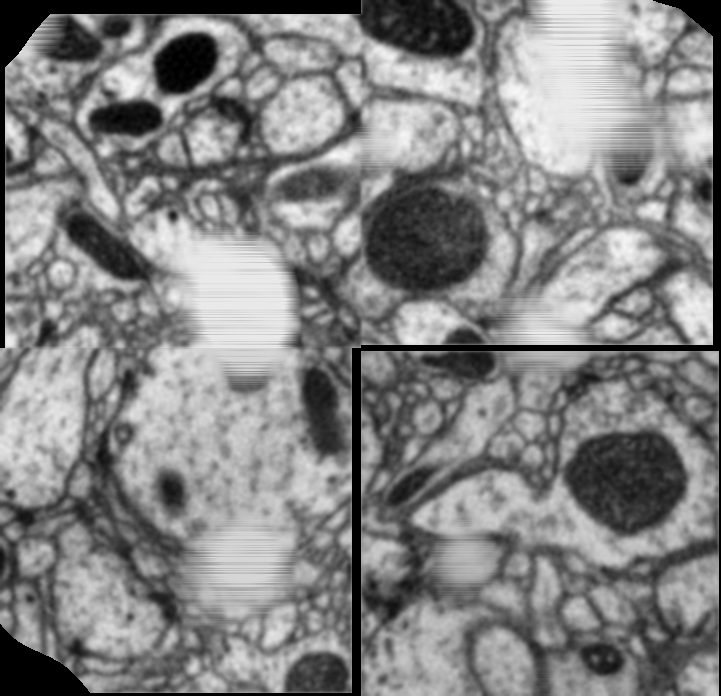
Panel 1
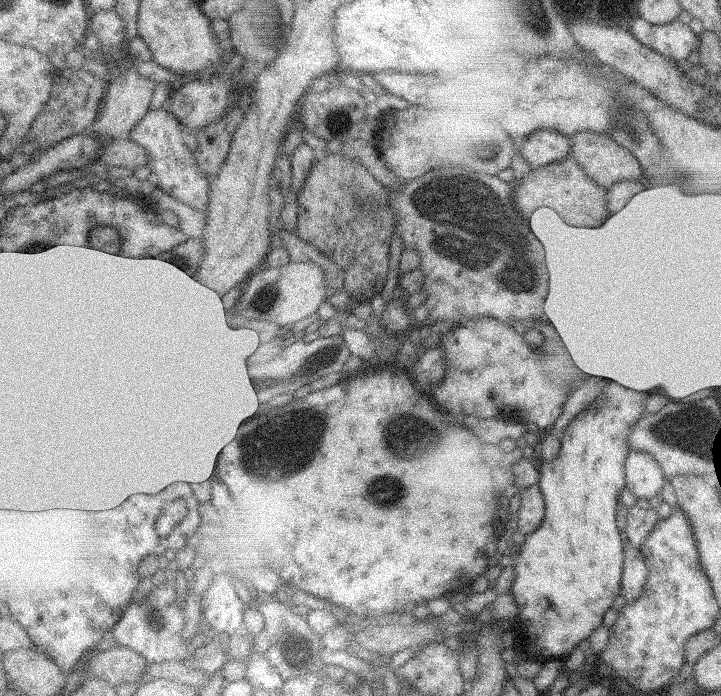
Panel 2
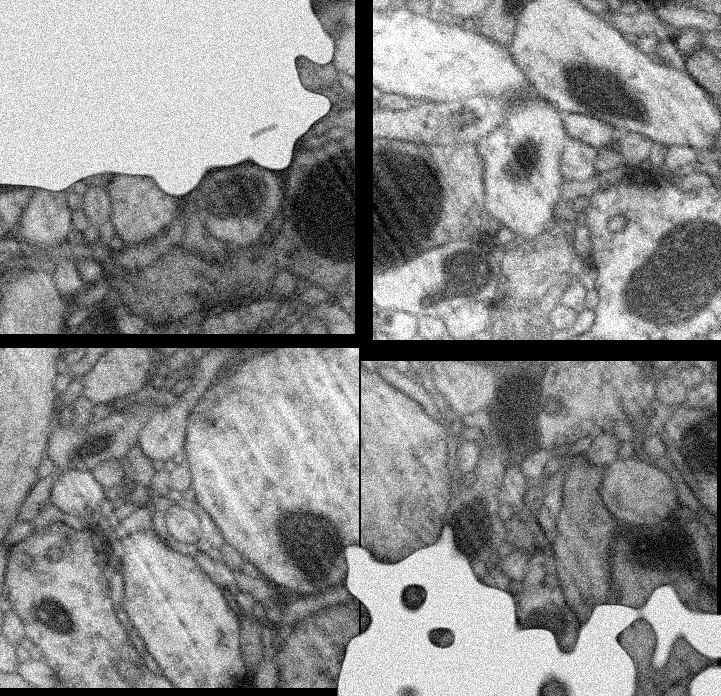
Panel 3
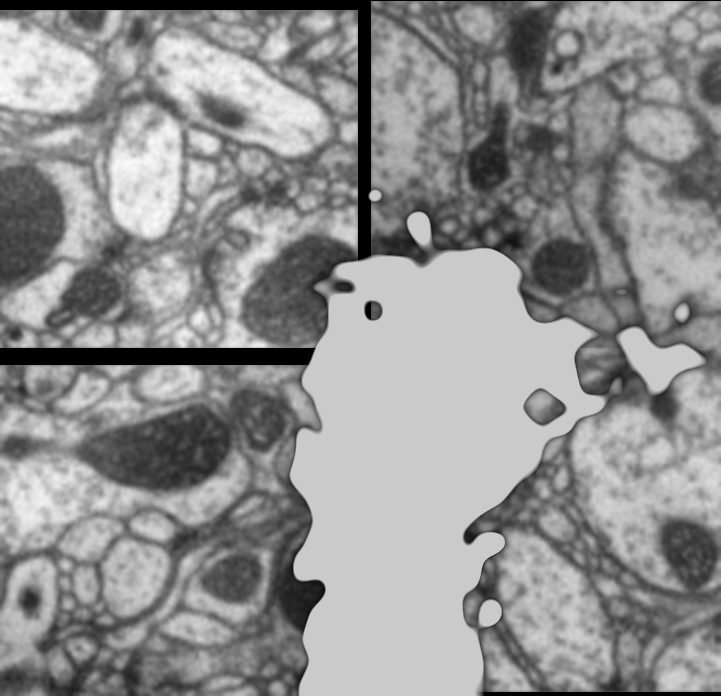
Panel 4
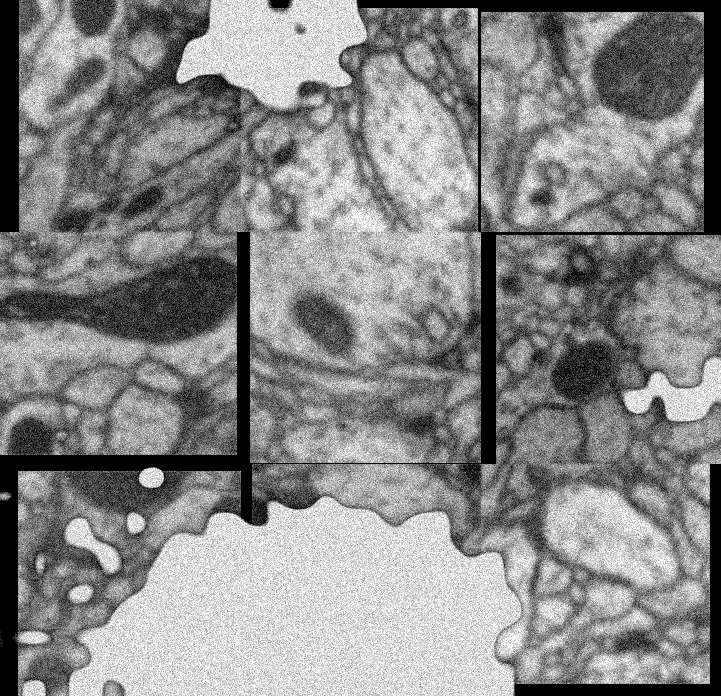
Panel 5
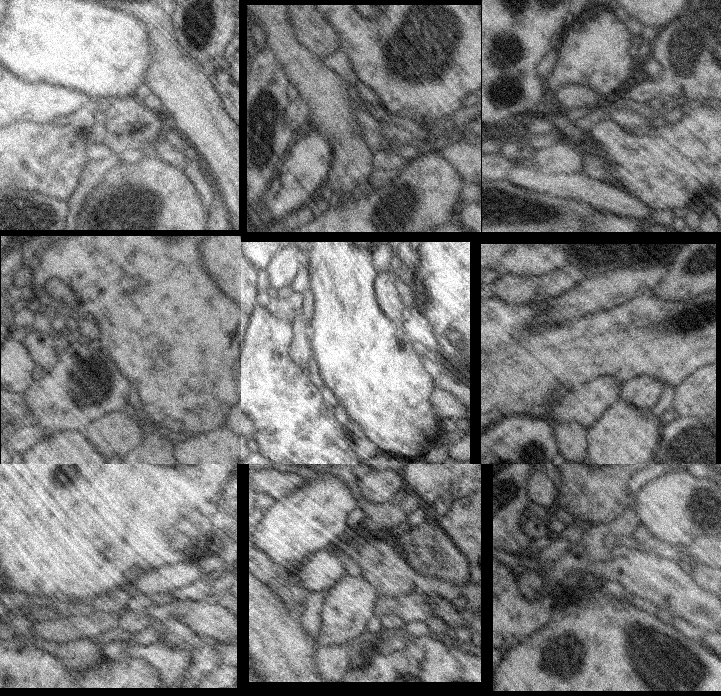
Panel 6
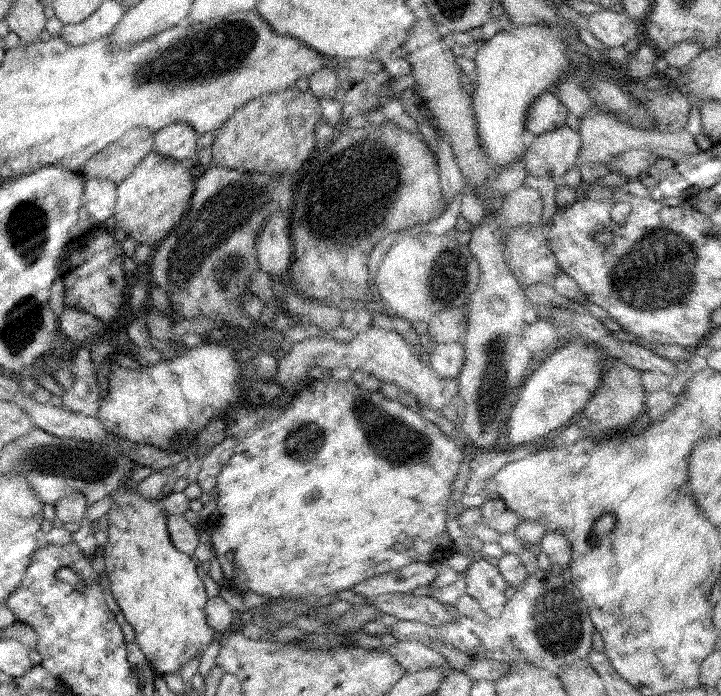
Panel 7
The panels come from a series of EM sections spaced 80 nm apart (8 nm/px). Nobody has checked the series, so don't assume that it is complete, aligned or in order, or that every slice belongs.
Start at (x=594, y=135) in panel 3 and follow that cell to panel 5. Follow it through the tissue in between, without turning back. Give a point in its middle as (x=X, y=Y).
(x=552, y=578)

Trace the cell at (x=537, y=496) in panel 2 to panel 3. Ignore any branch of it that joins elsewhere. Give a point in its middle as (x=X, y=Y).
(x=182, y=525)

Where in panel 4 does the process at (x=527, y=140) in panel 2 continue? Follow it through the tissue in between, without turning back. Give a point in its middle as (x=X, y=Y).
(x=153, y=527)

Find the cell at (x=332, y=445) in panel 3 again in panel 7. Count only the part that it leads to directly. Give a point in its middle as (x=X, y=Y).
(x=335, y=495)

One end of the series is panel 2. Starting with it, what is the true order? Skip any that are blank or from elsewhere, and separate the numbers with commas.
2, 6, 7, 1, 5, 4, 3

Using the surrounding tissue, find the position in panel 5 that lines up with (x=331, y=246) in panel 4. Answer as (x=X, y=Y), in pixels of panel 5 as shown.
(x=684, y=20)

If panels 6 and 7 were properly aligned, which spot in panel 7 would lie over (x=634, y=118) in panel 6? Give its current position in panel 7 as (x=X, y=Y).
(x=139, y=353)

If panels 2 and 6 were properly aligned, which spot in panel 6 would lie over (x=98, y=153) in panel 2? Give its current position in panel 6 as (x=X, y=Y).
(x=412, y=603)

